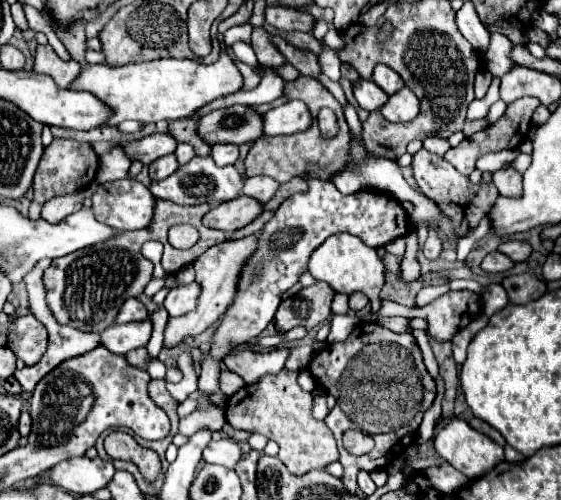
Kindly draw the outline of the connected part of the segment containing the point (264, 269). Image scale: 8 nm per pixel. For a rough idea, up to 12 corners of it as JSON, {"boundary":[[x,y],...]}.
{"boundary":[[309,180],[263,226],[201,364],[257,338],[337,232],[381,248],[407,214],[385,192]]}

